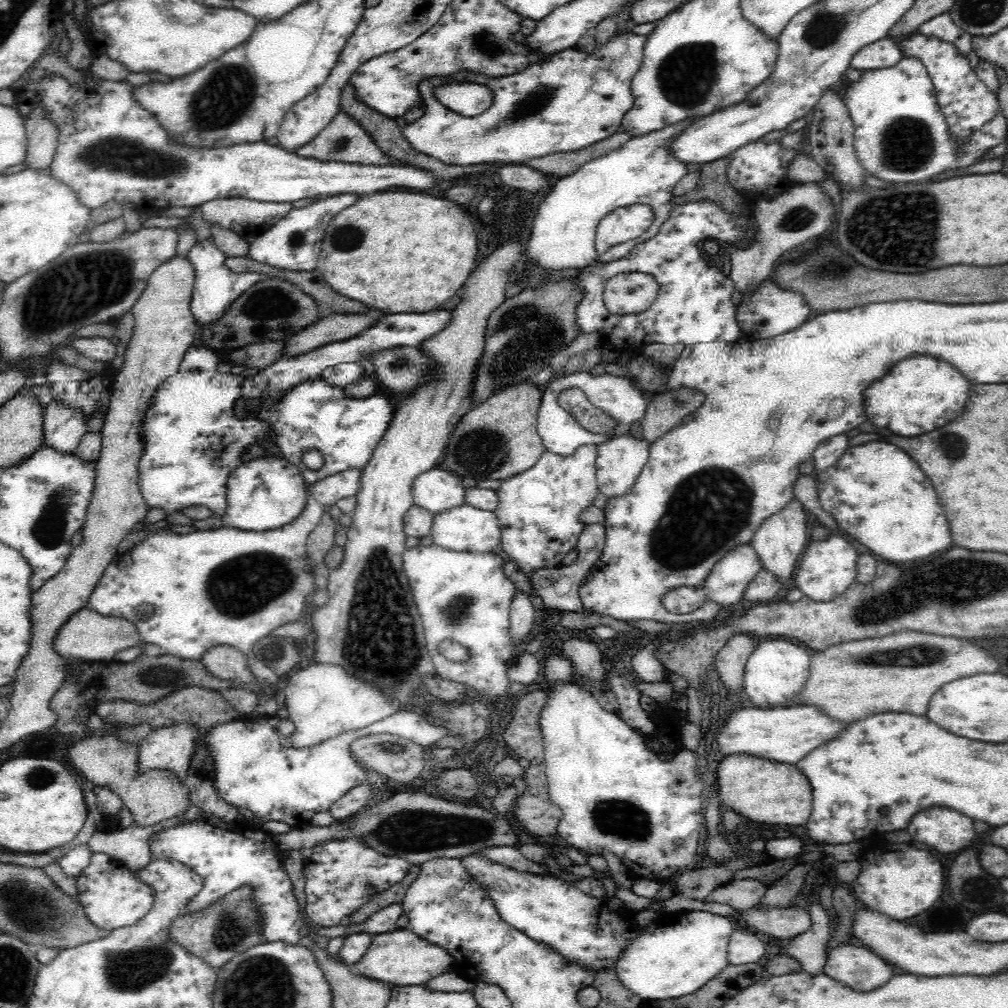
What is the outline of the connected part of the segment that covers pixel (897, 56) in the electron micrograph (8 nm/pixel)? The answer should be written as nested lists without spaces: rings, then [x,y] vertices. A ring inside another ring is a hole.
[[[884,38],[884,40],[878,40],[878,42],[862,48],[860,52],[856,52],[850,68],[862,70],[862,72],[882,70],[882,68],[892,68],[894,64],[900,64],[902,60],[904,60],[904,54],[896,46],[896,42]]]

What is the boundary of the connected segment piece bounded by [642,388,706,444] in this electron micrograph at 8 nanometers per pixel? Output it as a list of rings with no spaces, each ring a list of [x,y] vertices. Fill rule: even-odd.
[[[678,388],[678,390],[664,390],[662,394],[654,394],[652,400],[646,404],[646,414],[642,418],[644,440],[654,444],[672,428],[676,428],[686,416],[694,414],[706,396],[692,388]]]

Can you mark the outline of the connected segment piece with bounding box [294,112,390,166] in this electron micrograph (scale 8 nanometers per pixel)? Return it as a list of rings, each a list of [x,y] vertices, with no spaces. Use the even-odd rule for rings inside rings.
[[[338,112],[334,120],[320,134],[316,134],[310,142],[306,142],[300,148],[294,148],[294,154],[302,158],[322,160],[322,162],[348,162],[348,164],[366,164],[366,166],[390,164],[390,156],[384,150],[380,150],[380,146],[374,144],[372,136],[368,136],[364,128],[344,112]]]

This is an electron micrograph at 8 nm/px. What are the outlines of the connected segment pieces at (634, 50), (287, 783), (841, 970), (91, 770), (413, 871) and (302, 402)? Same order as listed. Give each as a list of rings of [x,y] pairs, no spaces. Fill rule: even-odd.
[[[628,28],[624,36],[618,36],[618,32],[616,32],[616,36],[606,46],[596,44],[594,54],[584,54],[584,52],[580,52],[580,48],[568,48],[564,52],[554,54],[548,62],[542,62],[542,64],[534,62],[530,68],[526,68],[514,76],[490,78],[490,76],[476,74],[476,72],[460,72],[460,74],[452,74],[452,76],[426,78],[418,84],[424,116],[402,128],[404,140],[420,154],[428,154],[428,156],[440,160],[442,164],[450,164],[450,166],[478,166],[478,164],[508,166],[508,164],[522,164],[530,158],[542,158],[548,154],[578,152],[582,148],[590,148],[592,144],[598,144],[600,140],[606,140],[622,130],[622,120],[624,120],[626,112],[634,106],[632,78],[642,68],[646,38],[648,36],[632,34]],[[454,82],[470,82],[470,84],[488,86],[494,94],[492,106],[474,118],[460,116],[458,112],[444,108],[436,100],[434,88],[450,86]]]
[[[396,712],[376,724],[342,732],[332,740],[308,750],[296,750],[294,746],[288,746],[294,732],[296,726],[292,724],[292,720],[278,718],[276,714],[264,716],[258,722],[254,722],[250,716],[240,716],[238,720],[214,724],[214,728],[206,730],[204,744],[208,744],[212,760],[216,762],[218,798],[228,802],[236,810],[250,810],[264,822],[284,822],[292,828],[300,828],[304,824],[310,824],[316,814],[328,812],[330,806],[346,792],[362,786],[368,780],[368,774],[352,756],[352,744],[356,740],[372,734],[394,734],[418,746],[428,746],[428,734],[430,740],[432,732],[438,734],[442,740],[444,730],[434,730],[434,726],[424,722],[414,712]]]
[[[842,944],[830,950],[824,974],[842,982],[854,992],[870,992],[884,986],[894,976],[894,970],[886,960],[868,948]]]
[[[110,728],[108,738],[96,738],[94,734],[86,734],[80,742],[76,742],[70,748],[72,762],[76,766],[76,772],[84,776],[88,782],[92,782],[98,788],[110,788],[114,794],[118,794],[124,800],[124,806],[130,810],[134,818],[134,826],[146,828],[156,826],[164,820],[178,818],[186,812],[186,808],[192,804],[186,784],[180,784],[178,778],[170,772],[148,772],[144,776],[138,776],[138,746],[140,744],[124,744],[116,738],[118,728]]]
[[[410,864],[406,878],[404,878],[398,886],[392,886],[392,888],[384,890],[384,892],[378,894],[378,896],[372,896],[356,914],[352,914],[352,916],[348,918],[348,924],[362,924],[362,922],[368,920],[372,914],[376,914],[376,912],[380,912],[380,910],[384,910],[384,908],[388,908],[388,906],[402,904],[404,898],[406,898],[406,894],[408,894],[408,888],[418,880],[420,872],[422,872],[422,866]]]
[[[322,378],[304,380],[302,384],[290,388],[276,404],[268,398],[262,398],[260,404],[258,420],[270,422],[274,430],[276,452],[282,452],[284,458],[302,472],[302,478],[308,486],[350,468],[358,468],[362,472],[374,448],[386,434],[396,410],[386,394],[354,400],[344,396],[344,388],[330,386]],[[314,448],[324,456],[324,466],[320,470],[310,470],[308,464],[302,462],[302,454]]]

